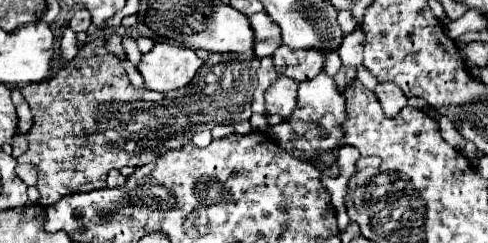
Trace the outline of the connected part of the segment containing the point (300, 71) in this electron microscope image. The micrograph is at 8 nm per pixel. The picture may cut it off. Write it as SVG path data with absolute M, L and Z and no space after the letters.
M281 45L273 53L273 59L275 59L277 73L287 75L287 77L295 79L297 83L307 81L311 77L317 77L323 71L323 65L325 65L323 53L319 53L315 49L295 49L295 51L291 51L285 45Z

